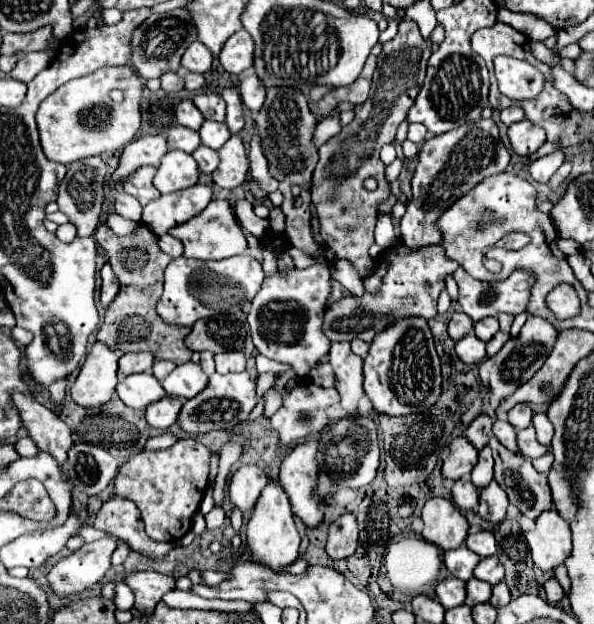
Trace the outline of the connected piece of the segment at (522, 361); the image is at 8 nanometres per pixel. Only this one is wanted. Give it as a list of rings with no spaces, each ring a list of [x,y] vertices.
[[[528,315],[520,335],[516,339],[510,339],[494,357],[488,357],[486,361],[480,363],[480,381],[484,387],[490,389],[490,407],[496,411],[498,405],[510,397],[522,383],[526,383],[540,367],[542,363],[546,361],[546,357],[550,355],[552,347],[554,347],[554,341],[556,341],[556,329],[544,321],[542,317],[534,317],[534,315]]]

